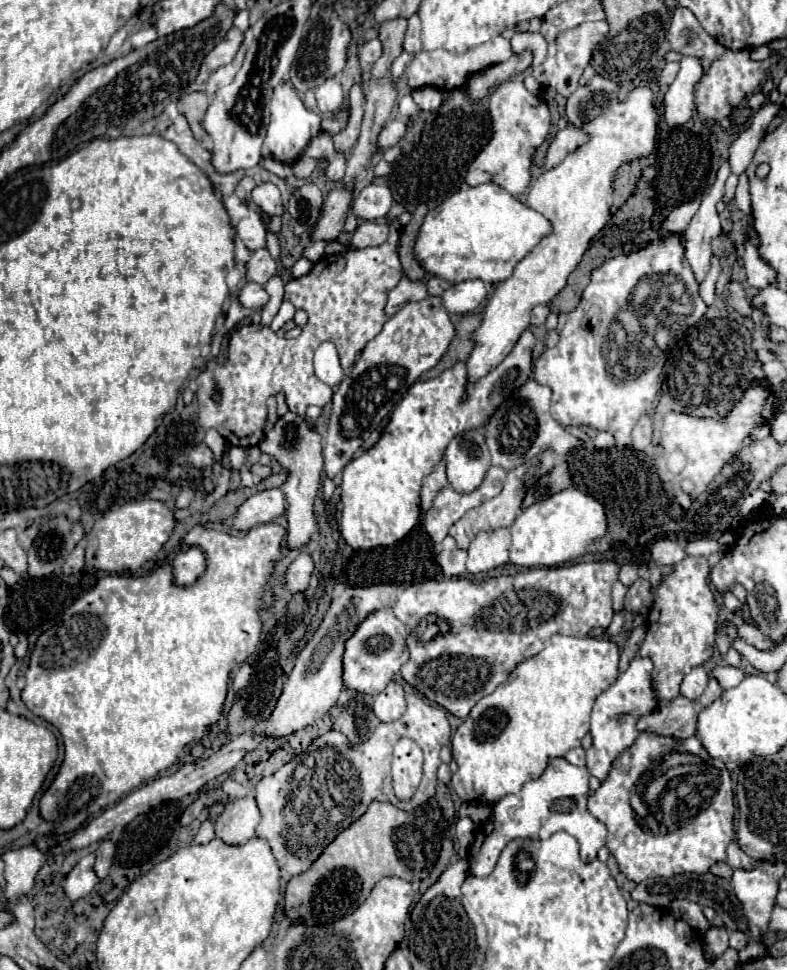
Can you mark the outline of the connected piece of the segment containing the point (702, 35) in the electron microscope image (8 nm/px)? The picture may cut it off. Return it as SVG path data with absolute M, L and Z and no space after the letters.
M676 7L672 15L672 25L668 31L668 41L672 51L680 55L698 57L704 71L724 55L724 47L716 43L704 29L698 27L696 17L686 7Z

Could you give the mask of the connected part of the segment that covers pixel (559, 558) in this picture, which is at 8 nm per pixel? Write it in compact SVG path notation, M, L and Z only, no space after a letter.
M564 489L522 511L510 527L510 561L520 567L556 567L584 555L606 533L604 507L580 489Z

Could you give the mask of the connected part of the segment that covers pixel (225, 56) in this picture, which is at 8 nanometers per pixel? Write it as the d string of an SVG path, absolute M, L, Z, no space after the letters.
M232 27L228 31L228 35L202 61L202 67L200 67L200 73L196 77L196 83L202 85L210 77L210 73L214 73L222 65L228 65L236 57L236 53L238 53L238 49L242 45L242 39L244 39L244 33L238 27Z

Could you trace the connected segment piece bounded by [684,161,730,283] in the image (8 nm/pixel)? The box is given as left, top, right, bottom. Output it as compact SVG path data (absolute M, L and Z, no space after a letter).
M724 161L718 169L718 179L712 185L710 193L706 197L702 197L700 209L696 211L696 215L692 217L690 225L684 231L684 249L686 249L686 259L696 275L696 281L702 283L706 277L706 271L710 267L710 259L712 259L712 245L710 241L714 237L718 237L722 233L722 226L718 211L716 211L716 203L722 199L724 195L724 181L730 175L730 165L728 161Z

